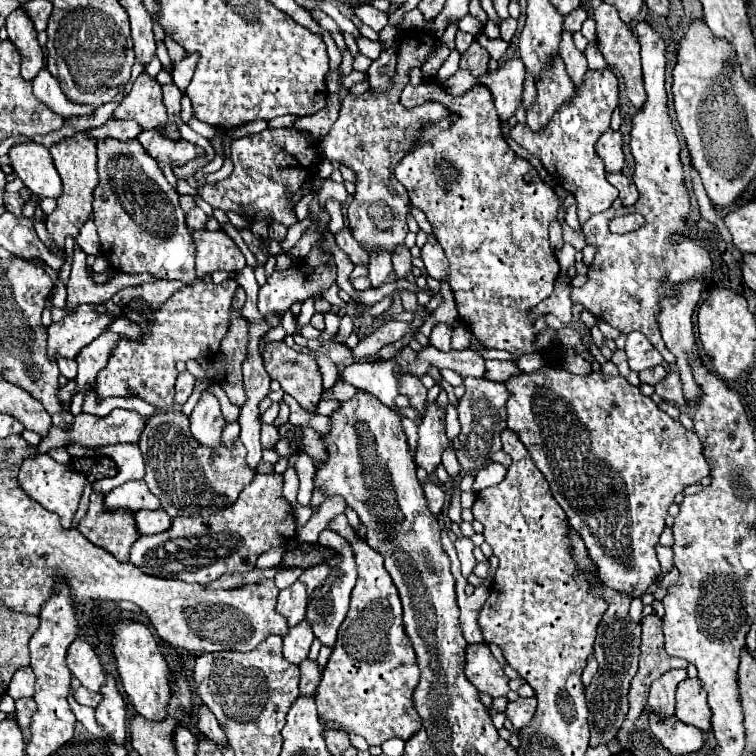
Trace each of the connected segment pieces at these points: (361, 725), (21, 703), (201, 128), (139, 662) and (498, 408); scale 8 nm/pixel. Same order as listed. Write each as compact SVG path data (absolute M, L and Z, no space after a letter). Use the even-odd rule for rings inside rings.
M345 514L335 516L327 528L351 544L359 578L351 594L349 614L339 628L337 644L315 694L317 710L325 720L339 722L343 728L363 736L369 746L381 746L395 736L409 740L421 730L421 718L413 706L419 668L411 640L405 634L397 588L383 568L383 556L357 534Z
M21 698L21 700L15 700L15 706L17 706L17 710L15 710L17 712L17 722L25 730L31 724L31 716L35 714L37 704L29 698Z
M193 116L188 125L195 132L208 140L211 140L211 138L217 133L217 129L214 126L200 122L195 116Z
M119 620L111 636L113 636L111 646L113 646L115 666L133 708L147 720L163 720L167 716L167 704L171 694L169 666L161 656L151 630L135 620Z
M465 378L465 394L459 400L459 442L457 442L457 460L465 472L477 472L485 468L491 462L491 454L501 450L501 432L507 428L507 414L505 414L505 402L509 400L509 392L503 382L489 382L483 378Z

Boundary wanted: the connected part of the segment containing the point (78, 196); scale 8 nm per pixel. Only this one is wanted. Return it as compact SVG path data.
M77 132L69 138L59 140L57 144L53 144L49 148L53 160L55 160L55 168L63 180L63 194L57 198L57 210L51 212L47 216L47 230L53 236L57 246L65 244L67 236L77 238L81 226L91 218L93 212L93 190L97 184L97 172L95 172L95 138L91 138L87 132Z

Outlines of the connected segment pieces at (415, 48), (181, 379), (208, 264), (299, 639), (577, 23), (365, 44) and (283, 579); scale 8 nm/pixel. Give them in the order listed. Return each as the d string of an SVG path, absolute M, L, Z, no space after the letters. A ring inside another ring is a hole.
M427 30L403 32L397 48L397 70L393 76L393 86L381 94L373 94L373 90L367 90L361 96L347 94L341 102L337 122L321 140L323 156L331 162L335 160L349 166L357 176L355 194L347 208L347 220L355 240L359 240L365 250L381 246L393 252L395 246L403 242L409 232L405 222L409 210L409 194L405 186L401 186L399 180L393 176L393 168L401 154L417 144L417 134L421 126L427 122L439 122L447 116L447 110L435 102L405 108L399 102L399 96L401 90L409 84L409 70L421 68L423 62L435 52L435 48L437 38Z
M181 372L177 376L177 384L175 384L175 404L185 404L187 398L193 392L193 384L195 384L195 376L189 372Z
M197 230L191 234L197 246L197 278L205 278L217 270L225 272L241 272L245 266L245 258L235 242L223 232Z
M305 620L299 626L289 628L289 634L283 638L285 660L299 666L307 658L311 642L313 642L313 632L311 632L311 628L307 628Z
M579 6L579 8L575 8L571 14L567 14L567 16L565 16L563 28L567 28L569 32L577 32L577 30L581 30L581 24L583 24L587 18L589 18L587 8Z
M359 36L355 42L357 42L357 48L359 48L361 54L365 54L365 56L371 58L371 60L377 60L377 58L379 58L379 54L381 54L381 46L379 46L379 42L367 40L367 38L363 38L363 36Z
M291 568L291 572L277 572L277 576L275 576L275 584L277 584L281 590L283 590L283 588L289 588L299 576L301 576L299 568Z

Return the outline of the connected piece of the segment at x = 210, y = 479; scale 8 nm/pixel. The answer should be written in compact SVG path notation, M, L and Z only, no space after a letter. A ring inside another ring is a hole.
M157 412L151 416L141 434L139 448L147 468L145 482L171 518L213 516L231 506L241 490L255 478L255 470L245 462L247 450L239 440L233 448L227 448L223 442L217 450L205 448L191 436L189 416L183 412Z

